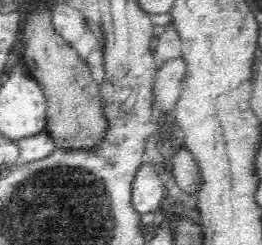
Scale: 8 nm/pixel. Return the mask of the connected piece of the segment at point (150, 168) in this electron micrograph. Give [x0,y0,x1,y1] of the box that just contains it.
[131,160,166,215]

